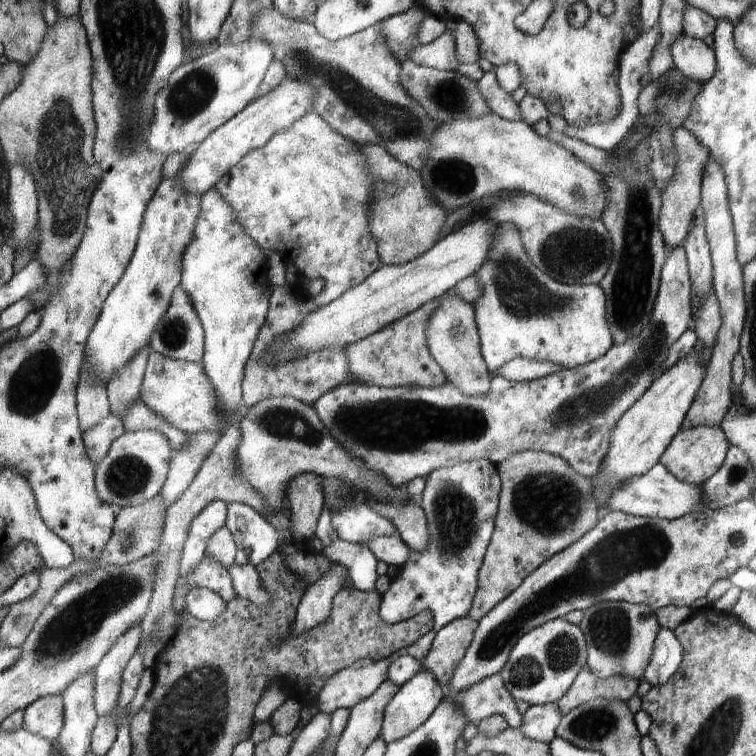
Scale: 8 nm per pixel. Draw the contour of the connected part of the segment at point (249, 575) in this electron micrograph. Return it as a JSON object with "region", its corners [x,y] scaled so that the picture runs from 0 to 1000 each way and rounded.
{"region":[[[331,745],[320,746],[320,749],[310,746],[303,755],[310,765],[315,791],[331,794],[339,802],[349,802],[349,799],[360,796],[360,786],[347,778],[344,762],[341,762],[339,751]]]}

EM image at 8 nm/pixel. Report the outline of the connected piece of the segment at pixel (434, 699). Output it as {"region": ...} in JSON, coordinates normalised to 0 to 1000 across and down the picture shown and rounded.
{"region":[[[556,884],[556,889],[550,889],[550,894],[545,899],[540,899],[537,905],[529,907],[529,913],[513,930],[511,944],[507,947],[505,979],[511,984],[516,984],[521,979],[529,979],[529,976],[545,971],[546,966],[556,963],[563,951],[569,950],[589,918],[590,913],[577,902],[577,897],[566,886]]]}

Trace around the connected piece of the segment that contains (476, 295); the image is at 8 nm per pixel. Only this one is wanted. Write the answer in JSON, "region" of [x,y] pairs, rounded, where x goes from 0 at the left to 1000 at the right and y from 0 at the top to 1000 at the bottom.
{"region":[[[628,364],[620,365],[606,378],[597,381],[591,390],[560,402],[542,417],[533,418],[532,422],[513,429],[505,437],[459,456],[460,476],[464,478],[464,503],[474,508],[497,508],[497,511],[505,512],[557,511],[561,513],[582,513],[585,508],[590,508],[591,497],[570,466],[566,429],[571,426],[571,418],[581,410],[585,394],[608,392],[611,397],[619,398],[619,402],[627,405],[627,402],[634,402],[635,392],[639,390],[635,381],[640,381],[640,376],[635,377],[635,370]]]}

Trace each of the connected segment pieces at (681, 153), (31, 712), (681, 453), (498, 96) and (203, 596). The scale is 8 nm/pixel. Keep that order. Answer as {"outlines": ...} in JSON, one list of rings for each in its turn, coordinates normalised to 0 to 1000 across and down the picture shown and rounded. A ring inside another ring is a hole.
{"outlines":[[[[903,167],[896,169],[892,176],[892,201],[894,201],[894,225],[886,243],[874,257],[876,270],[872,283],[872,300],[885,332],[903,325],[910,312],[921,276],[927,272],[931,222],[940,209],[938,198],[926,190],[925,181],[915,180]]],[[[60,921],[37,937],[33,944],[33,964],[53,976],[77,983],[87,958],[85,921]]],[[[921,563],[921,566],[899,567],[874,603],[873,612],[897,635],[926,643],[950,624],[966,589],[960,573],[951,563]]],[[[653,93],[644,95],[632,107],[632,119],[640,127],[643,138],[648,140],[651,149],[667,155],[669,159],[690,160],[690,148],[685,143],[685,136],[680,132],[676,123],[669,122],[659,106]]],[[[276,778],[251,779],[247,804],[259,817],[283,823],[302,807],[302,796],[286,782]]]]}

